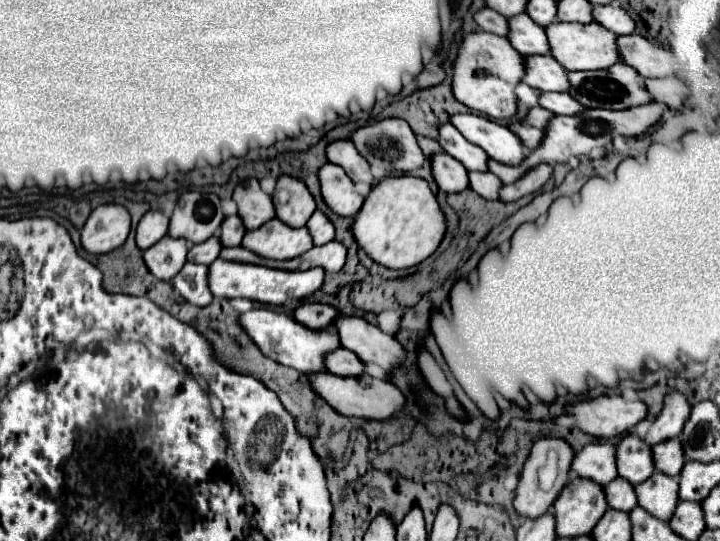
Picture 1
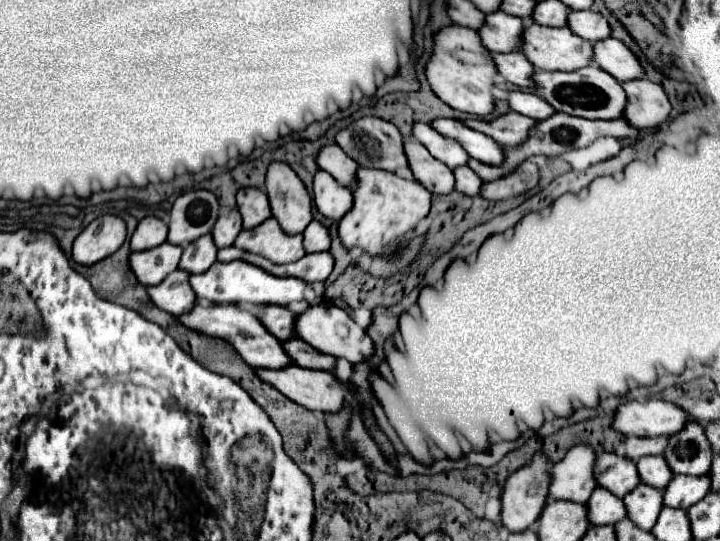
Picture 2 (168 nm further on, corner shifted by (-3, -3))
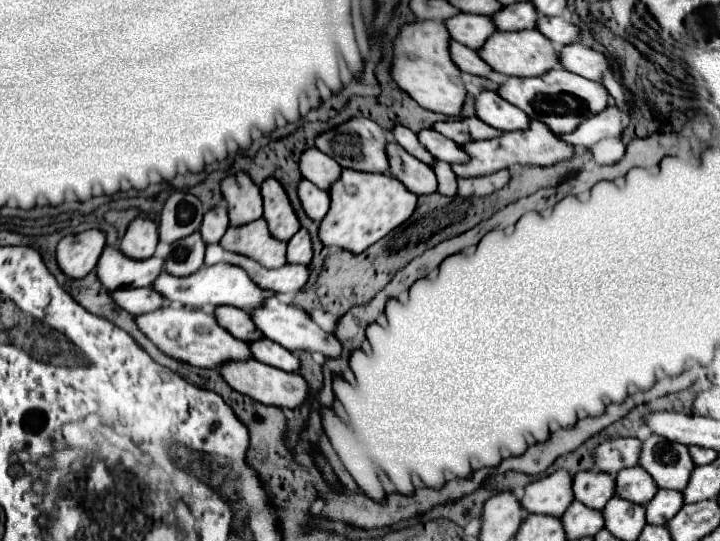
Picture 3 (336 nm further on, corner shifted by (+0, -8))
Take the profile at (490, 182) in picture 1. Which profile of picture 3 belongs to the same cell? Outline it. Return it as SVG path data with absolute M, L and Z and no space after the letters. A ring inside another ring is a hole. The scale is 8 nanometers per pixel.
M437 160L437 162L433 164L433 170L435 170L437 180L439 180L437 192L441 192L441 194L445 194L445 196L455 196L455 194L457 194L457 176L455 176L455 172L451 170L451 164Z

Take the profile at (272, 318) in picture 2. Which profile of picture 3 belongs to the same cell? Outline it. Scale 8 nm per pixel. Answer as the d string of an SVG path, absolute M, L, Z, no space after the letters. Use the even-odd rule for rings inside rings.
M219 306L215 310L215 316L219 316L219 322L223 324L223 328L231 330L231 334L239 336L239 340L255 342L263 338L263 332L259 332L259 328L255 326L251 312L245 312L235 306Z

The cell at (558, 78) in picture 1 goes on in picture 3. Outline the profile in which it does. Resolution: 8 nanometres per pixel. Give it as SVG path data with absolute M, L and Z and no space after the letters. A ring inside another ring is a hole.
M451 42L451 58L467 74L481 76L481 78L489 78L491 74L495 74L495 70L475 50L471 50L459 42Z

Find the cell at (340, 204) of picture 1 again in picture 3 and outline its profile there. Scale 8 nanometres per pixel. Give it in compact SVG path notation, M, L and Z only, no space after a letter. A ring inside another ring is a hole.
M301 180L299 184L299 198L301 198L301 204L307 212L307 216L315 222L321 222L327 212L329 212L329 206L331 206L331 196L329 192L317 188L313 182L309 180Z

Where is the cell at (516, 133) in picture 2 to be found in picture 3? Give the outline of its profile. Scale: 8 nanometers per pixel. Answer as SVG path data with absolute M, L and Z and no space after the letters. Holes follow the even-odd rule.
M461 118L461 120L451 120L451 122L437 122L433 126L437 132L445 134L447 138L455 140L457 144L469 144L473 140L491 140L499 134L503 134L501 130L485 124L479 118Z

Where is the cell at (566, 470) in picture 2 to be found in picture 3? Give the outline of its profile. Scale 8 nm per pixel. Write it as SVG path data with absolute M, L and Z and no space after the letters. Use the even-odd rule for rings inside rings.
M557 470L527 484L521 504L531 514L563 516L573 500L573 476L567 470Z

